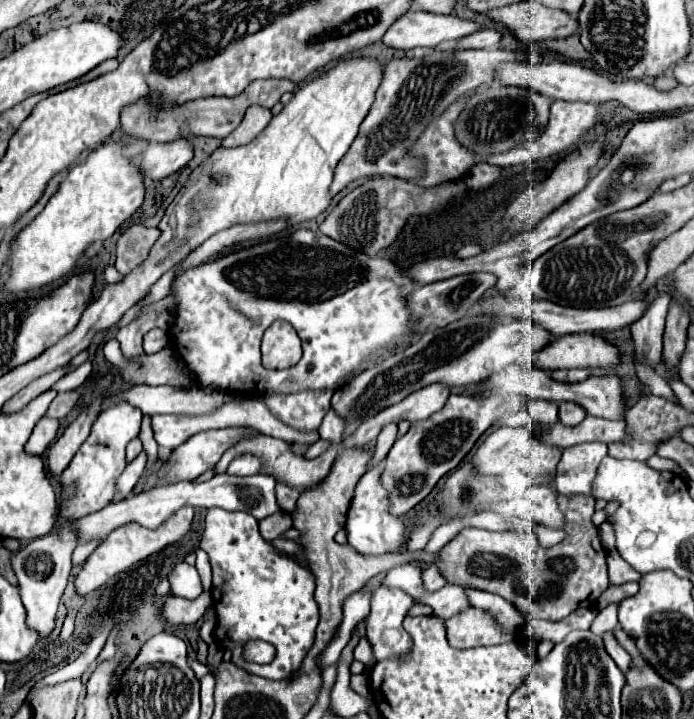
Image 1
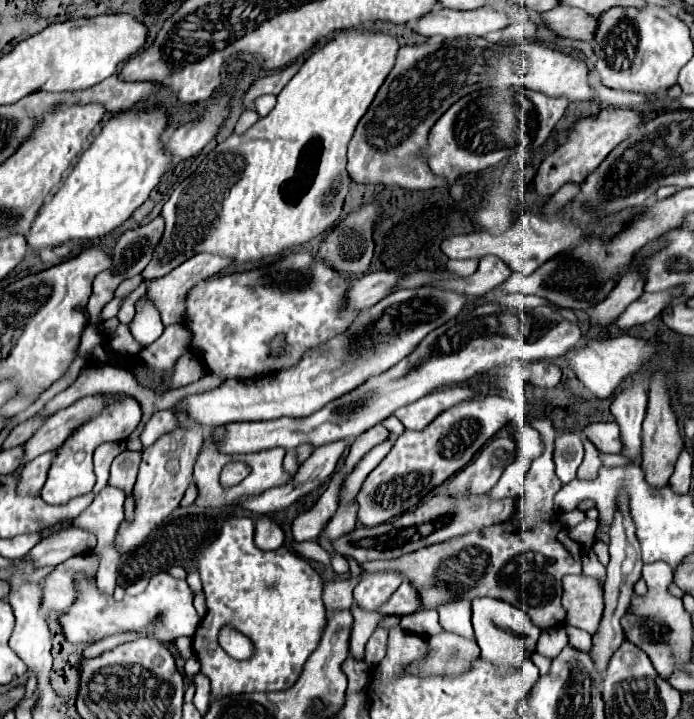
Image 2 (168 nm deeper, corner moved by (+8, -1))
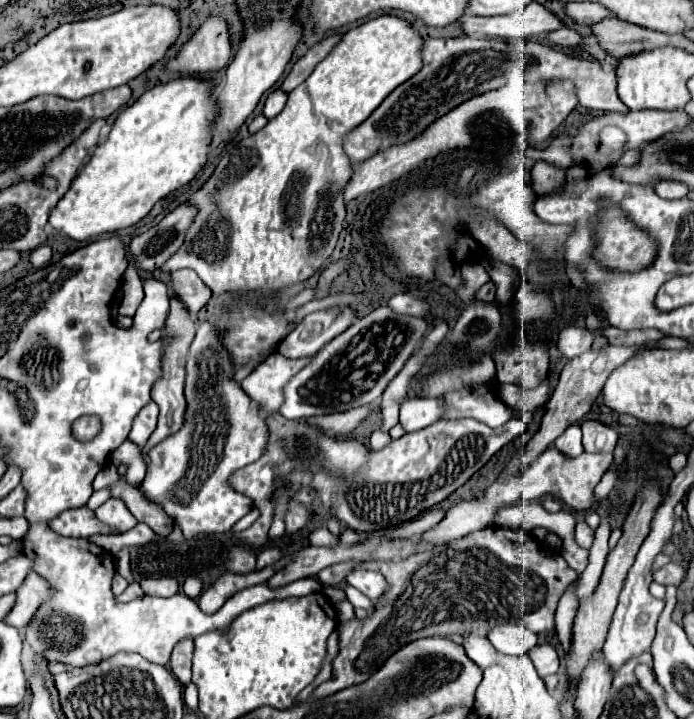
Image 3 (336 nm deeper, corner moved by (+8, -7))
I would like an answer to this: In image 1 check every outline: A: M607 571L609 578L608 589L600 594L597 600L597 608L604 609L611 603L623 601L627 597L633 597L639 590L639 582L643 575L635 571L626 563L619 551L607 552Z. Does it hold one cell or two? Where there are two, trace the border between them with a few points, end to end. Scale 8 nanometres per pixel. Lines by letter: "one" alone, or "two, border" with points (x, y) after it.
A: two, border (638, 582), (628, 581), (619, 585), (609, 586)

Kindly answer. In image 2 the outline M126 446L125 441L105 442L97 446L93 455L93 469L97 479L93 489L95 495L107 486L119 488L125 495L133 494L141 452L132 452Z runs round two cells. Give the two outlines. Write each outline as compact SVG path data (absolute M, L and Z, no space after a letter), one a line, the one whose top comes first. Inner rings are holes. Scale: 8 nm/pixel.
M125 441L105 442L101 446L97 446L93 455L93 469L96 475L96 483L93 493L97 495L102 487L107 487L107 477L109 477L109 470L112 461L118 454L126 449Z
M123 449L112 461L107 477L107 486L119 488L125 495L133 494L141 461L141 452Z

